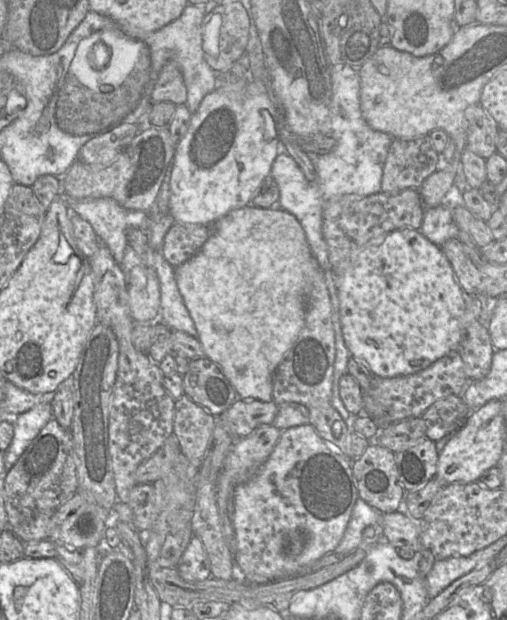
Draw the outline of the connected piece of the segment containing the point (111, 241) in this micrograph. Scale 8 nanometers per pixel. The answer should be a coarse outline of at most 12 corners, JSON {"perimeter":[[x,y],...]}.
{"perimeter":[[111,198],[76,200],[70,211],[92,225],[101,244],[121,264],[128,230],[146,230],[148,212]]}

